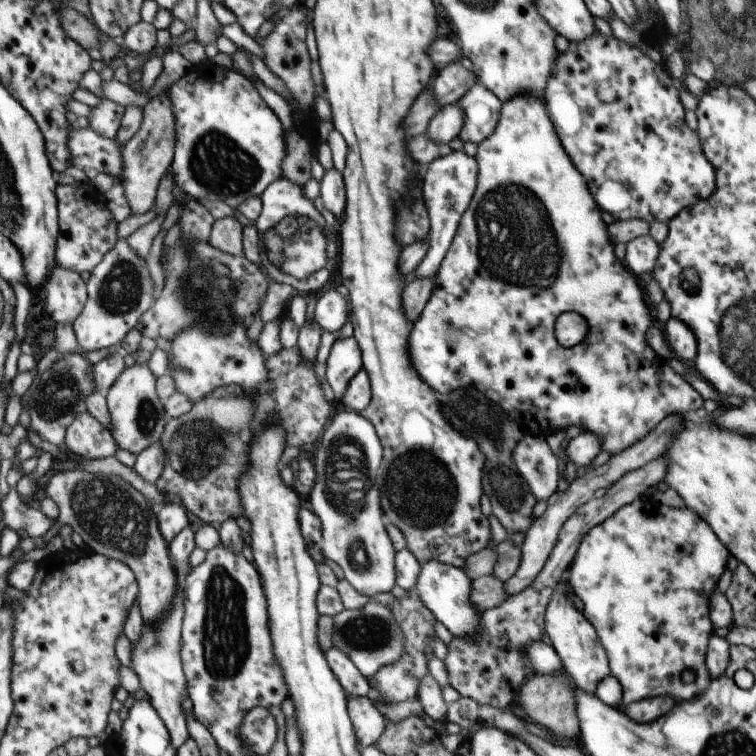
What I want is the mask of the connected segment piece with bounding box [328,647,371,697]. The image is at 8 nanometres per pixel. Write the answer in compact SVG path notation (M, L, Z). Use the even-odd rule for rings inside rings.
M336 647L328 650L328 660L332 660L332 672L343 684L343 688L347 689L348 696L369 696L370 681L360 672L351 657Z

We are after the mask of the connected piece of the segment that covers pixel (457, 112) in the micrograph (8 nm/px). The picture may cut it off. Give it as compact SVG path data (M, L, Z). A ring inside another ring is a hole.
M458 102L448 104L430 120L426 136L436 144L448 144L460 134L462 126L464 126L464 110L458 106Z

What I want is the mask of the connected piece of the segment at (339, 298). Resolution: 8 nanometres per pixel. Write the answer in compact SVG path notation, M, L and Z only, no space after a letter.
M331 285L329 291L317 300L314 310L316 324L320 324L323 331L338 334L350 317L351 306L346 291Z

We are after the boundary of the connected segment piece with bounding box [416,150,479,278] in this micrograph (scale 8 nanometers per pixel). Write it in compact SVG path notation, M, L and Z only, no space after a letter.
M463 150L452 151L428 166L424 174L424 200L428 200L428 212L432 212L432 236L428 236L428 252L422 264L416 268L418 278L435 278L439 266L451 248L454 234L458 234L462 214L468 210L472 194L479 182L479 162L474 156L469 156Z

